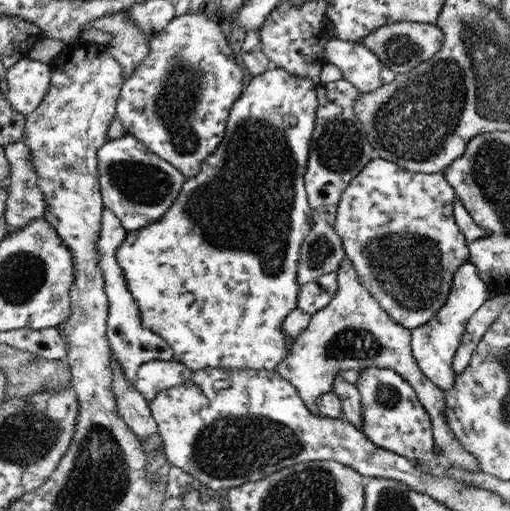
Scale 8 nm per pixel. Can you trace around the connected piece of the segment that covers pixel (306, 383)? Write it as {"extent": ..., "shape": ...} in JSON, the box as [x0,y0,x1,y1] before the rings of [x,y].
{"extent":[274,259,477,472],"shape":[[[346,259],[340,262],[334,271],[336,277],[336,292],[329,303],[312,314],[304,332],[291,343],[286,354],[274,370],[287,379],[297,389],[297,394],[314,415],[320,415],[315,402],[317,398],[332,388],[333,378],[345,370],[369,368],[389,368],[396,370],[412,385],[417,398],[424,409],[430,414],[432,422],[433,441],[436,451],[441,452],[458,468],[477,472],[477,460],[458,442],[457,437],[449,428],[445,417],[445,391],[426,378],[416,359],[412,355],[410,331],[396,324],[382,310],[376,299],[357,280],[357,274],[352,263]]]}

